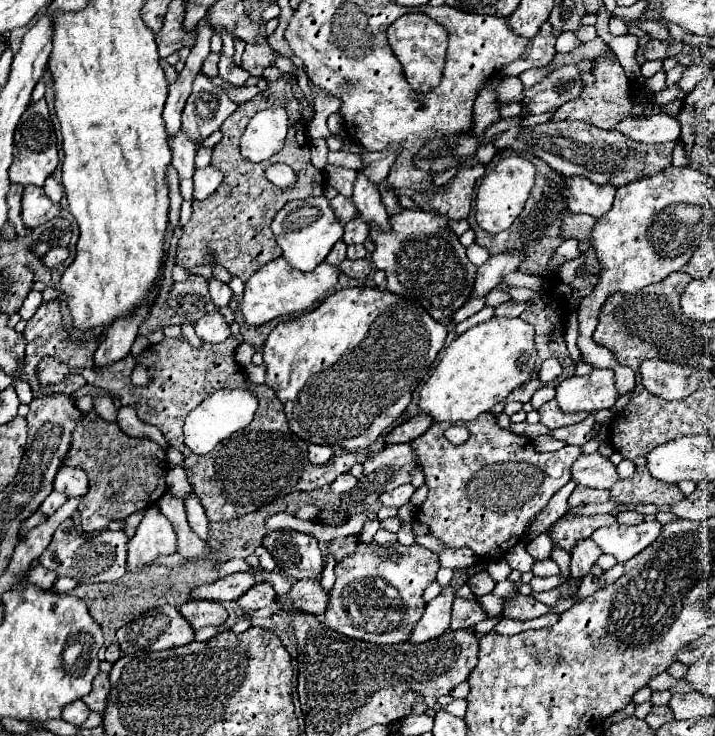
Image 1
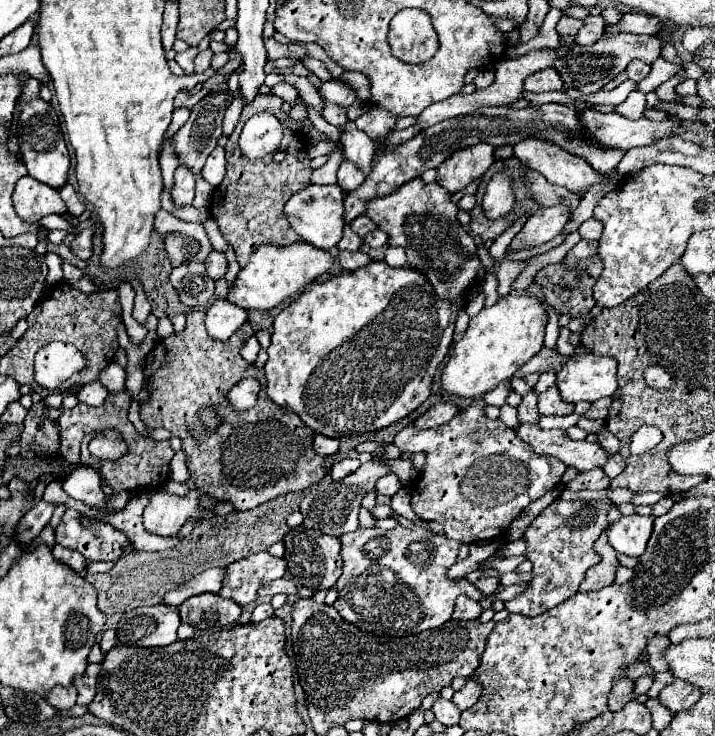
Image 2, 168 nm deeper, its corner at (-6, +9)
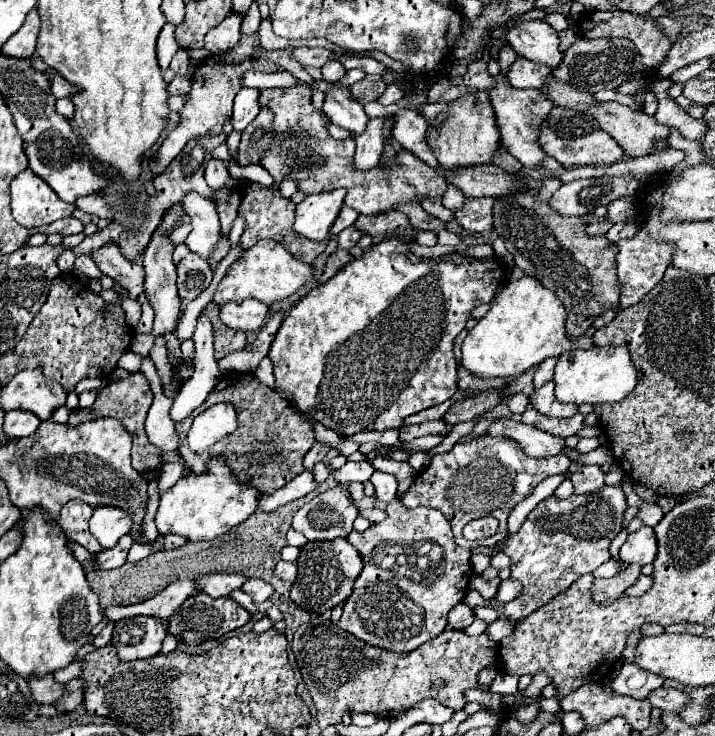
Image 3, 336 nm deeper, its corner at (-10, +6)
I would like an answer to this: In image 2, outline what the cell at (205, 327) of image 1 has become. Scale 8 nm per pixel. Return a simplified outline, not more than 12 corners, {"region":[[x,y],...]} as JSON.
{"region":[[229,300],[207,308],[205,326],[217,340],[227,340],[247,320],[247,310]]}

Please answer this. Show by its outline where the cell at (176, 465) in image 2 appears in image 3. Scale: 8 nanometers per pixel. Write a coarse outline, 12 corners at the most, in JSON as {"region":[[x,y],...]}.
{"region":[[143,357],[141,371],[155,395],[145,421],[150,443],[177,450],[179,438],[157,369]]}

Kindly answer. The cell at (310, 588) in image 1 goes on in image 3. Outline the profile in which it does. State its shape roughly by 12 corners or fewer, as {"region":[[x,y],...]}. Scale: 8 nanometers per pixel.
{"region":[[247,579],[245,591],[255,603],[267,601],[273,587],[261,579]]}

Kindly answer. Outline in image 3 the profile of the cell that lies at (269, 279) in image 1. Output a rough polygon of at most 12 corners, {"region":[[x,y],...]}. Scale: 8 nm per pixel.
{"region":[[259,239],[229,267],[213,301],[293,295],[313,267]]}

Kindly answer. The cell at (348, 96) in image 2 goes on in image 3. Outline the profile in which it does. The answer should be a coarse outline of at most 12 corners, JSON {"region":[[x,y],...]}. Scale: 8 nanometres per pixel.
{"region":[[367,75],[351,85],[361,103],[377,101],[387,83],[381,75]]}

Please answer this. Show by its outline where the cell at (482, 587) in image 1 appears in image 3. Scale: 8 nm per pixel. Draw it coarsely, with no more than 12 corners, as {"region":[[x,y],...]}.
{"region":[[471,577],[471,589],[479,591],[483,599],[493,599],[499,583],[495,579]]}

